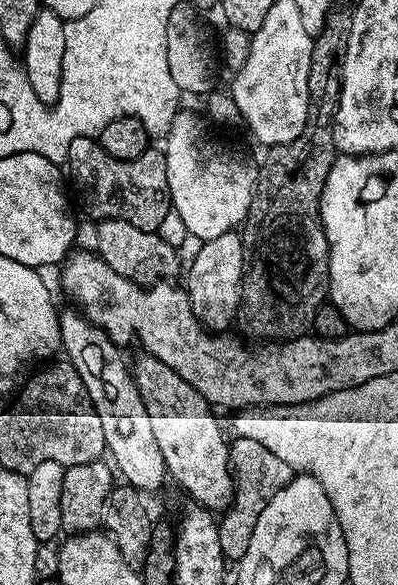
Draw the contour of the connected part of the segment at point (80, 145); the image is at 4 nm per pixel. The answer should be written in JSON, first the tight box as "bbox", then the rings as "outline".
{"bbox":[67,136,172,232],"outline":[[[90,136],[73,138],[67,155],[71,164],[71,176],[79,191],[79,200],[88,217],[100,220],[124,220],[146,232],[159,232],[172,215],[167,157],[158,147],[151,146],[141,158],[122,160],[105,154],[98,139]]]}

